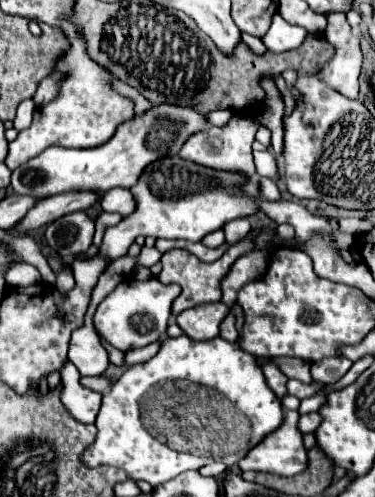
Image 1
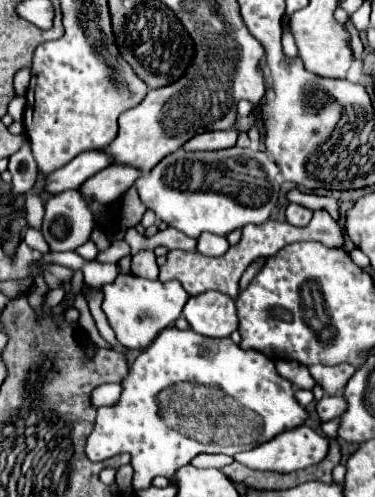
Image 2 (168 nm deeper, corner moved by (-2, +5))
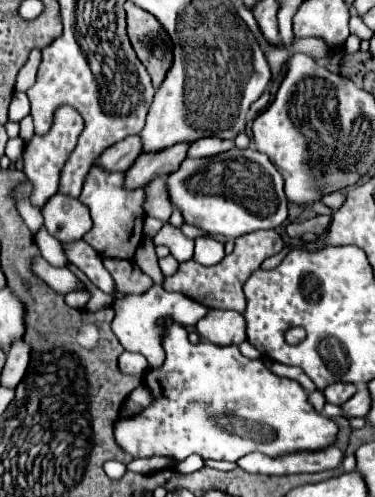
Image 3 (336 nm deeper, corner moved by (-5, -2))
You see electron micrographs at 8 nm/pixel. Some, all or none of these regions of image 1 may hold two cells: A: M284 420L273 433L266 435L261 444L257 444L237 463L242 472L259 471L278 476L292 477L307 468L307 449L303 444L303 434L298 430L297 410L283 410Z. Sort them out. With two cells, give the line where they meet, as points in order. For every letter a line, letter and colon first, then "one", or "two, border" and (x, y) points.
A: one

